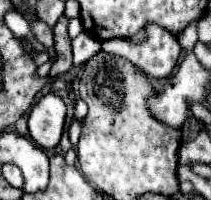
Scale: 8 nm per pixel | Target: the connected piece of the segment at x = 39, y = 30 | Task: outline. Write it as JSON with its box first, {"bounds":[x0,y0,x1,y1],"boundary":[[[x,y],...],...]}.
{"bounds":[30,18,52,48],"boundary":[[[36,18],[36,20],[30,22],[30,30],[32,30],[34,38],[36,38],[40,44],[44,44],[46,48],[52,46],[52,28],[50,28],[46,22],[42,22],[40,18]]]}

